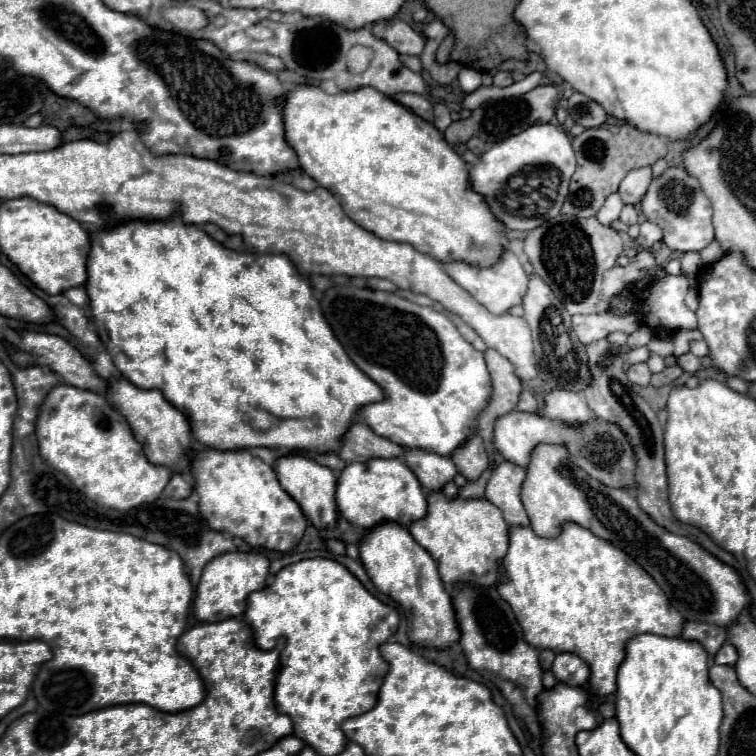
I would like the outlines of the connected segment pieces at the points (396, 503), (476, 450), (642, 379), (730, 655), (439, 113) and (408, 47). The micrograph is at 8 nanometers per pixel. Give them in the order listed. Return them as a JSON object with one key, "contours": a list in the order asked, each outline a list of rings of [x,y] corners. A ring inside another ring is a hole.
{"contours":[[[[374,457],[366,463],[350,463],[340,471],[336,481],[336,505],[344,519],[362,529],[370,529],[380,521],[410,525],[426,515],[426,493],[402,457]]],[[[476,431],[456,447],[456,451],[452,451],[452,461],[466,479],[478,479],[478,475],[488,467],[488,453]]],[[[634,363],[634,365],[630,365],[630,369],[628,369],[628,379],[632,381],[632,383],[636,383],[636,385],[640,385],[640,387],[646,387],[646,385],[650,385],[650,369],[648,369],[648,365],[646,363]]],[[[724,643],[720,647],[720,651],[712,657],[714,663],[722,663],[722,665],[734,665],[736,659],[738,659],[738,653],[736,653],[736,649],[730,643]]],[[[436,103],[436,105],[434,105],[434,125],[436,125],[440,131],[444,131],[450,123],[452,123],[452,119],[450,119],[448,107],[446,107],[444,103]]],[[[400,19],[372,23],[372,33],[374,37],[384,39],[388,45],[392,45],[398,53],[408,53],[408,55],[422,53],[422,47],[424,47],[422,35],[416,33],[408,23]]]]}

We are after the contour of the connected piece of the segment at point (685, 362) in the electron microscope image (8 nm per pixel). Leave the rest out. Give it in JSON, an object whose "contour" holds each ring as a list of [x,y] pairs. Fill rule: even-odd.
{"contour":[[[692,353],[678,355],[678,357],[676,357],[676,363],[678,363],[684,371],[688,371],[688,373],[696,373],[696,371],[700,369],[700,359],[698,359],[696,355],[692,355]]]}

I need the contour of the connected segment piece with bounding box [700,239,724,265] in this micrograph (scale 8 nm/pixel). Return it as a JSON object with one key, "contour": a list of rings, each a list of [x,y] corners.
{"contour":[[[714,239],[708,247],[704,247],[704,251],[700,251],[700,255],[702,255],[704,265],[712,265],[712,263],[716,263],[724,253],[718,251],[718,243],[716,243],[716,239]]]}

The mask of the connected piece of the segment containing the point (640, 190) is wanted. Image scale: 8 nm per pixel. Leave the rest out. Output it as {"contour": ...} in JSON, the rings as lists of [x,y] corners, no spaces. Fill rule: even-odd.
{"contour":[[[638,167],[638,169],[628,171],[628,175],[622,179],[620,189],[618,189],[622,201],[630,205],[640,203],[650,181],[652,181],[652,167]]]}

